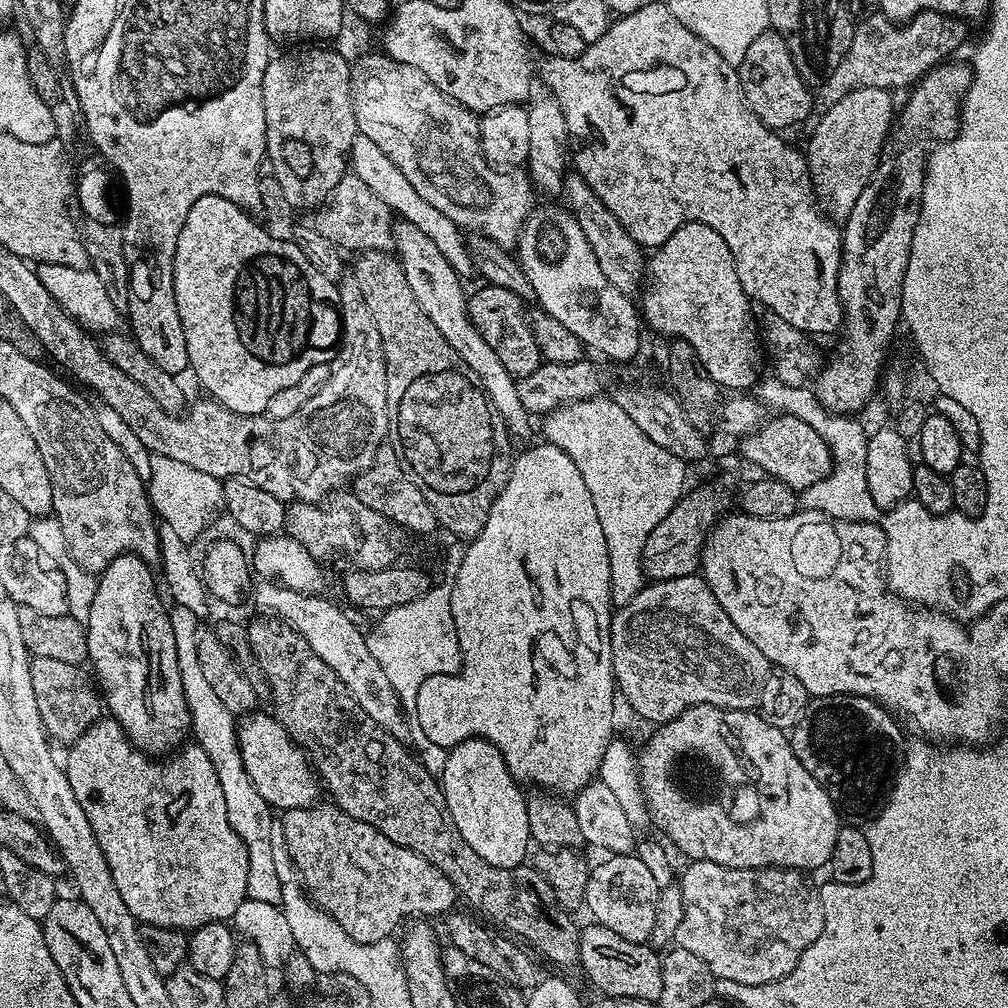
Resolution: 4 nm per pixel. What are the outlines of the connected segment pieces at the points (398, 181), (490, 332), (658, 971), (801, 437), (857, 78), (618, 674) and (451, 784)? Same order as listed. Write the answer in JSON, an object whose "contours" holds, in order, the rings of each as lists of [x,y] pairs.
{"contours":[[[[357,135],[352,147],[350,168],[358,178],[362,178],[362,182],[366,182],[366,186],[370,186],[370,190],[374,190],[374,194],[378,194],[378,198],[382,198],[382,202],[386,202],[386,206],[401,221],[418,226],[418,230],[422,230],[422,234],[426,234],[426,238],[430,238],[430,242],[434,242],[434,246],[442,250],[442,258],[450,262],[457,276],[467,278],[474,272],[474,256],[468,250],[465,233],[454,222],[450,222],[450,218],[446,218],[442,210],[434,210],[434,206],[430,206],[430,202],[426,202],[426,198],[422,198],[422,194],[418,194],[418,190],[410,186],[410,181],[402,175],[402,170],[398,170],[398,166],[394,166],[394,162],[390,162],[390,158],[386,158],[386,154],[382,154],[378,146],[370,142],[370,138]]],[[[491,282],[483,285],[476,293],[468,296],[468,317],[470,322],[486,338],[490,350],[502,358],[502,366],[517,381],[525,379],[541,366],[540,347],[528,324],[525,301],[514,295],[509,288]]],[[[585,927],[580,933],[579,967],[588,971],[589,978],[604,991],[601,993],[605,997],[621,1000],[659,1001],[662,994],[662,966],[657,949],[647,943],[635,944],[614,936],[608,928],[591,927]]],[[[783,414],[773,415],[739,441],[739,455],[749,460],[754,466],[762,466],[766,474],[774,474],[778,482],[786,482],[786,486],[803,490],[814,486],[814,482],[822,482],[832,472],[832,452],[828,444],[802,418],[794,418]]],[[[919,12],[903,23],[890,20],[883,14],[865,15],[865,20],[852,30],[850,50],[830,70],[830,74],[814,92],[814,108],[817,113],[830,110],[834,102],[846,98],[850,90],[859,88],[907,89],[915,85],[930,69],[947,61],[951,52],[956,52],[968,40],[969,21],[958,16],[945,17],[941,12]]],[[[703,575],[645,583],[626,606],[612,613],[612,673],[619,695],[642,719],[653,720],[653,725],[665,724],[696,704],[755,709],[769,671],[762,650],[730,622],[730,614],[722,610],[722,602],[714,598]]],[[[480,737],[456,744],[449,749],[440,781],[447,809],[466,844],[499,869],[521,867],[530,852],[528,844],[532,842],[528,803],[498,748]]]]}

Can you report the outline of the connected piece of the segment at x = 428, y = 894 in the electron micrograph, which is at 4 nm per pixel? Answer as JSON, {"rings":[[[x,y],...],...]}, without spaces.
{"rings":[[[313,806],[311,808],[290,808],[283,813],[284,845],[290,854],[293,866],[300,874],[300,882],[303,884],[309,900],[311,900],[313,904],[317,904],[317,906],[321,908],[326,915],[332,918],[334,922],[338,922],[338,926],[342,930],[346,930],[346,934],[350,938],[354,938],[354,942],[373,944],[379,940],[389,939],[389,937],[393,935],[392,931],[399,926],[400,919],[402,919],[403,916],[416,916],[412,918],[432,918],[428,916],[438,915],[437,917],[439,917],[441,914],[447,914],[457,907],[458,893],[456,887],[452,885],[450,878],[446,878],[446,874],[439,872],[429,860],[422,858],[418,854],[414,854],[414,850],[406,850],[402,846],[390,842],[390,838],[386,838],[386,834],[374,830],[374,826],[370,826],[366,822],[358,822],[358,818],[350,818],[338,807],[320,807],[321,806]]]}

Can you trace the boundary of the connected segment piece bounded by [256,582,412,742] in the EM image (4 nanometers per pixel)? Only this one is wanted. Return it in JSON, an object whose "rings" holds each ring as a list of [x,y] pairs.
{"rings":[[[272,582],[260,585],[261,588],[256,592],[257,606],[265,608],[268,611],[265,613],[275,614],[281,621],[295,628],[299,636],[306,638],[306,642],[310,642],[310,650],[314,650],[314,654],[318,654],[318,658],[322,658],[322,662],[326,662],[326,666],[330,666],[330,670],[338,674],[346,690],[350,690],[354,702],[358,702],[358,706],[366,710],[366,714],[370,714],[370,718],[374,718],[374,722],[378,722],[382,730],[399,740],[411,741],[409,717],[394,687],[390,686],[385,671],[370,654],[365,633],[356,629],[355,622],[342,609],[335,608],[328,600],[323,600],[323,595],[304,595]]]}

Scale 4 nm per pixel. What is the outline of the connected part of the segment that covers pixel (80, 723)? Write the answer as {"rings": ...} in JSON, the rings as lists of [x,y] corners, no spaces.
{"rings":[[[41,656],[31,657],[31,662],[30,682],[34,682],[34,698],[38,698],[38,714],[42,714],[42,726],[53,741],[61,740],[64,746],[70,746],[95,720],[101,719],[101,693],[94,683],[93,677],[87,671],[84,673],[85,669],[79,664],[57,662],[54,658],[42,658]]]}

